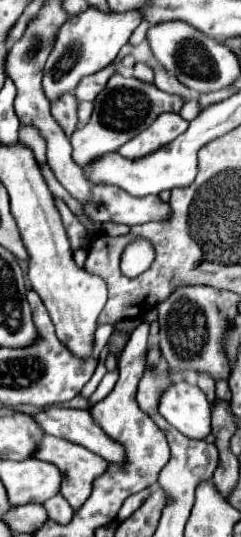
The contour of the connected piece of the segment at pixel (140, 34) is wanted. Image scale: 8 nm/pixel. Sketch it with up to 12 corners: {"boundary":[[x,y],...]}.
{"boundary":[[142,21],[130,37],[130,45],[136,47],[146,39],[150,27],[148,21]]}

